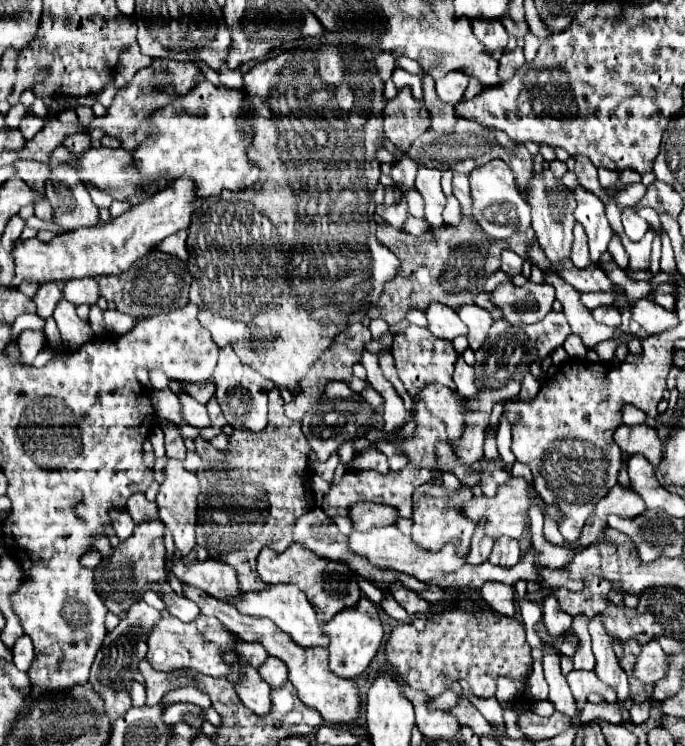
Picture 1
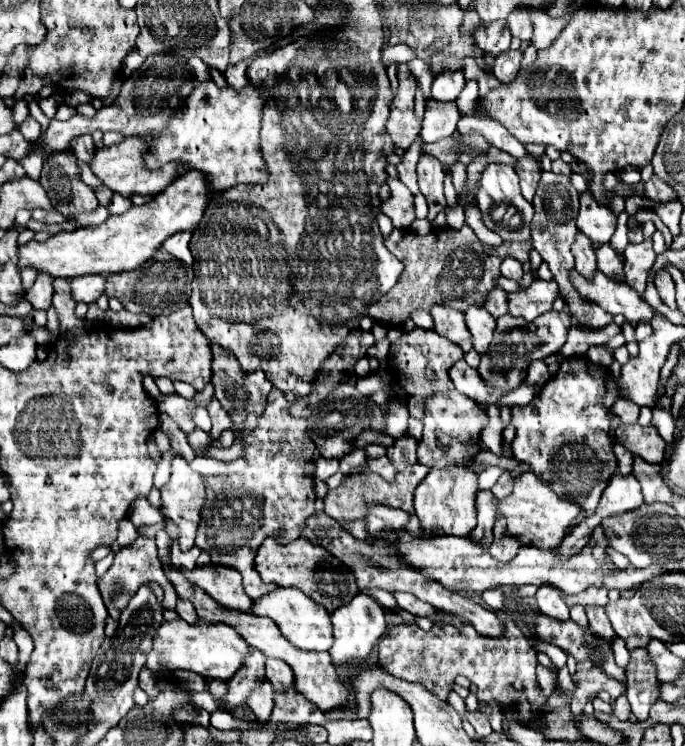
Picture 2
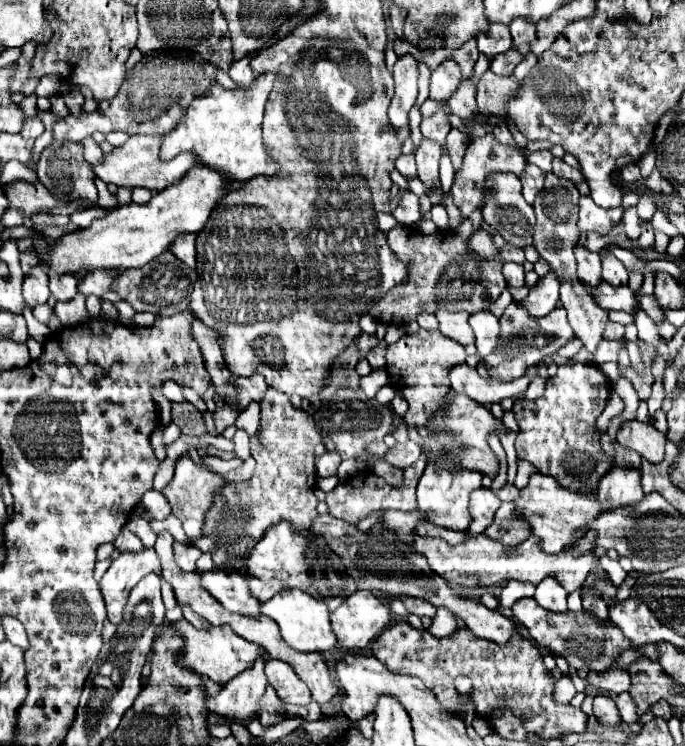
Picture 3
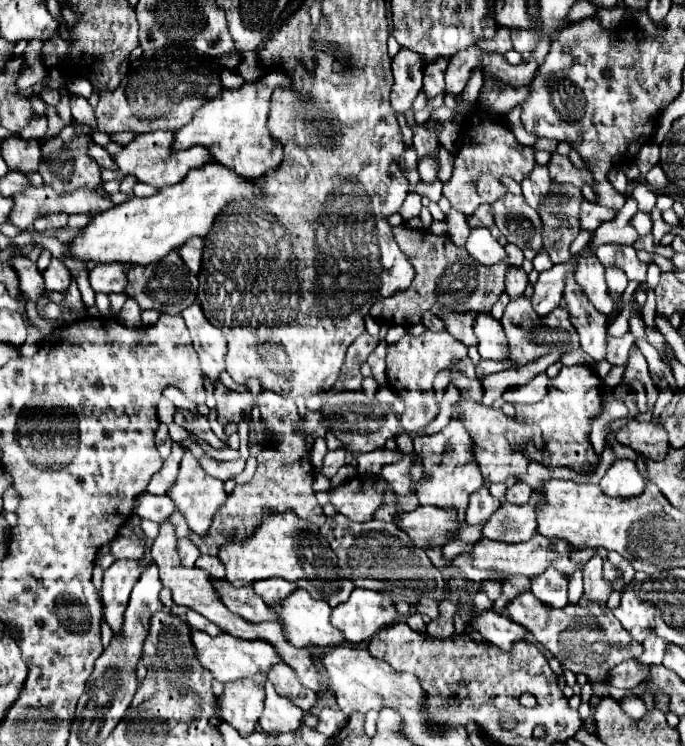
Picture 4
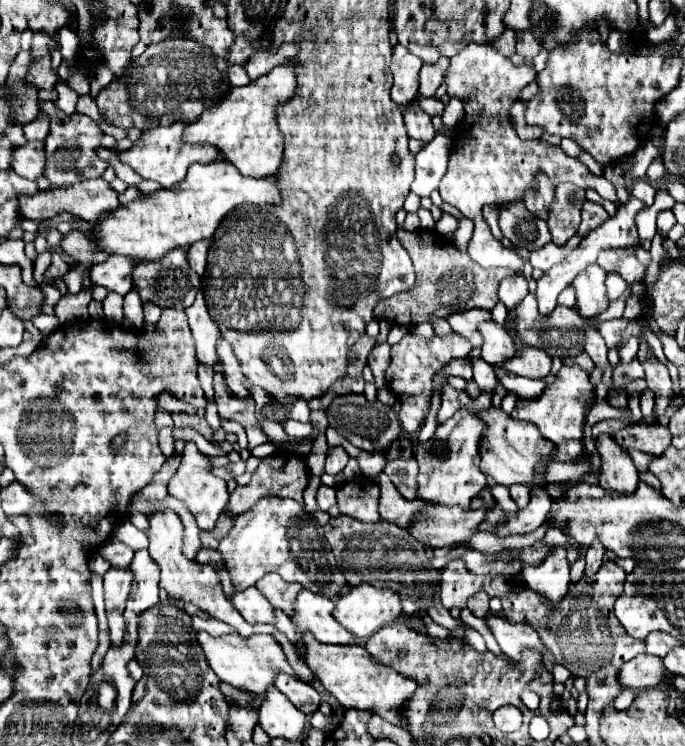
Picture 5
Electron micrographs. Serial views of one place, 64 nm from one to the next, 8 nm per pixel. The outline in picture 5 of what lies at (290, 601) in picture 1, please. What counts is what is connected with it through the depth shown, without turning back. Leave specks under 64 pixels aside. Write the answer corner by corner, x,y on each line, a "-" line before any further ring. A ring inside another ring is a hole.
302,590
294,604
296,614
292,622
296,624
298,642
302,642
304,632
312,632
322,644
352,644
356,638
334,618
334,600
324,594
314,594
310,590

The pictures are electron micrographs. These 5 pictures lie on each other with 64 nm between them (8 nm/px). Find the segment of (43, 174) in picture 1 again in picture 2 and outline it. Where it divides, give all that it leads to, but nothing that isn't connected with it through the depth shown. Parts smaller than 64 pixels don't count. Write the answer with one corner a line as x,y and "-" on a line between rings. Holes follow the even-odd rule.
42,148
30,152
24,160
20,160
20,164
24,166
24,170
30,178
38,180
40,178
40,168
43,166

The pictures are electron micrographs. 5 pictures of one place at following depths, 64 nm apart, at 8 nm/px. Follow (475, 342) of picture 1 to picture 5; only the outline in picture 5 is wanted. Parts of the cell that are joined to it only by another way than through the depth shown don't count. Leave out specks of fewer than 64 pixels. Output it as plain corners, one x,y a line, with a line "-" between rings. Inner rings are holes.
480,324
480,334
484,336
482,360
490,366
504,364
514,356
514,342
502,324

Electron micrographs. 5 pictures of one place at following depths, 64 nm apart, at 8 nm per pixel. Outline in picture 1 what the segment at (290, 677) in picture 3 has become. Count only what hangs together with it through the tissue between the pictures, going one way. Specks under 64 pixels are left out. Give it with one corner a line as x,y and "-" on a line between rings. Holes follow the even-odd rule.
270,656
260,668
260,676
264,676
264,680
268,680
272,688
280,688
288,682
288,668
282,660

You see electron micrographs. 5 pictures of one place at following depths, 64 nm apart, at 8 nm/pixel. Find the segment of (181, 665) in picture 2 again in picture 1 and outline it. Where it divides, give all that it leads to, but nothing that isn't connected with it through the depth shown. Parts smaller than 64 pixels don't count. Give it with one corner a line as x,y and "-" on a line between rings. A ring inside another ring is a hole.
174,616
160,618
154,630
148,636
148,652
146,658
158,672
172,672
176,668
190,668
200,674
216,676
216,678
230,678
232,664
224,662
226,652
234,652
238,638
224,628
224,624
216,618
198,616
192,622
182,622

